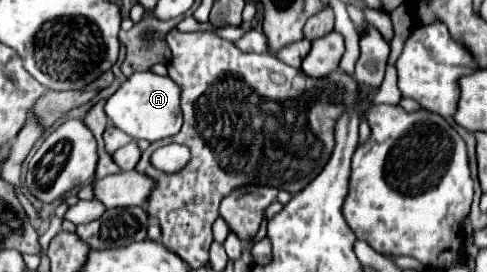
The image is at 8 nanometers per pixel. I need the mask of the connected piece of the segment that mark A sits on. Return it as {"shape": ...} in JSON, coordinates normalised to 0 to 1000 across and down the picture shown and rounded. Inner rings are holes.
{"shape":[[[285,261],[273,268],[248,320],[220,364],[211,408],[220,438],[273,511],[302,511],[302,518],[326,518],[343,511],[368,489],[376,460],[376,423],[368,393],[372,364],[372,327],[359,298],[347,283],[318,276],[310,261]]]}

